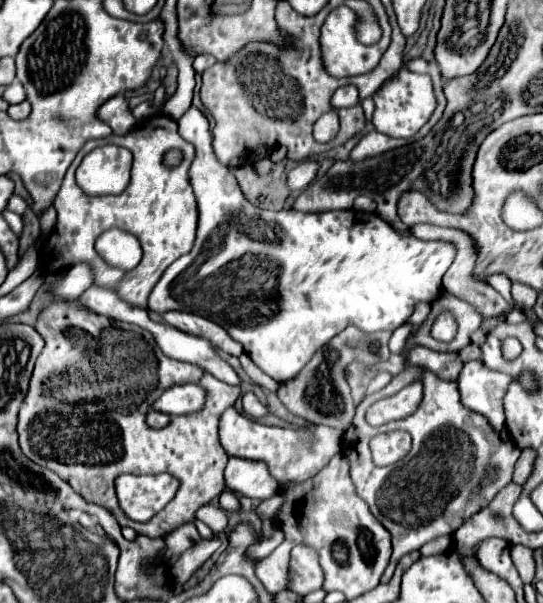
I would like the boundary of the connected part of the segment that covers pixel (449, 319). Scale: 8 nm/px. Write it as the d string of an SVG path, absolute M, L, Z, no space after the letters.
M442 313L436 323L432 325L434 329L434 339L440 339L440 341L452 341L454 335L456 335L456 323L454 323L454 317L448 315L448 313Z

